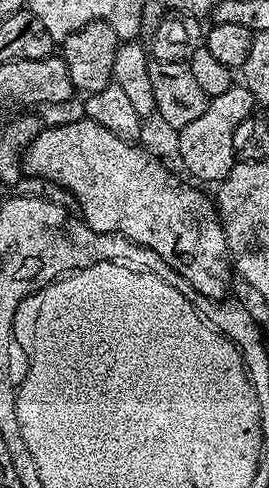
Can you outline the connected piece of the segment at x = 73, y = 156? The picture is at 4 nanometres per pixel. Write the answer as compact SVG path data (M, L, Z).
M84 117L78 123L67 126L46 126L27 147L24 159L27 175L47 178L58 186L63 186L76 201L82 205L80 217L83 222L101 234L120 234L132 240L137 246L151 250L162 260L163 267L175 270L191 291L199 290L201 297L222 300L227 297L226 289L232 279L232 263L226 233L222 221L218 219L215 199L190 186L185 186L179 175L162 167L148 152L138 144L120 140L112 136L108 128Z

